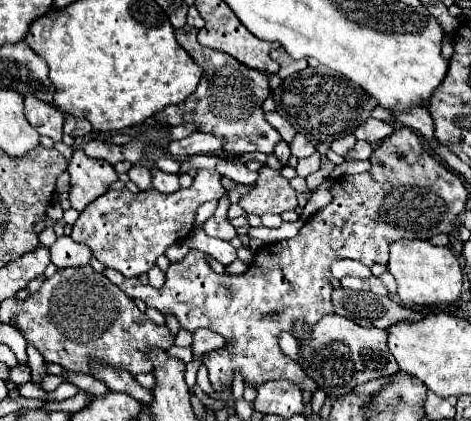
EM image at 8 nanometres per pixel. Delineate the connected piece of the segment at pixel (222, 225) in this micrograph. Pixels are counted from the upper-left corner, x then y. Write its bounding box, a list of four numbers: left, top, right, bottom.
[202,191,236,241]

